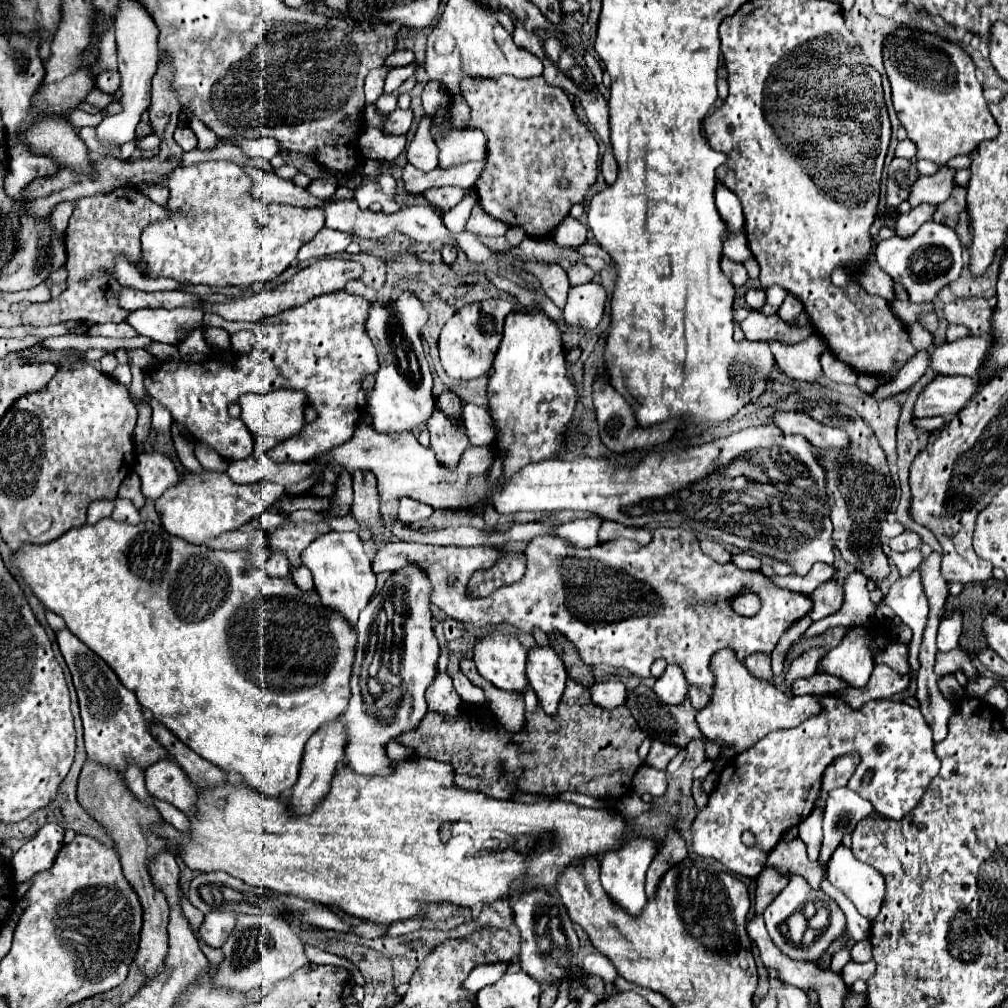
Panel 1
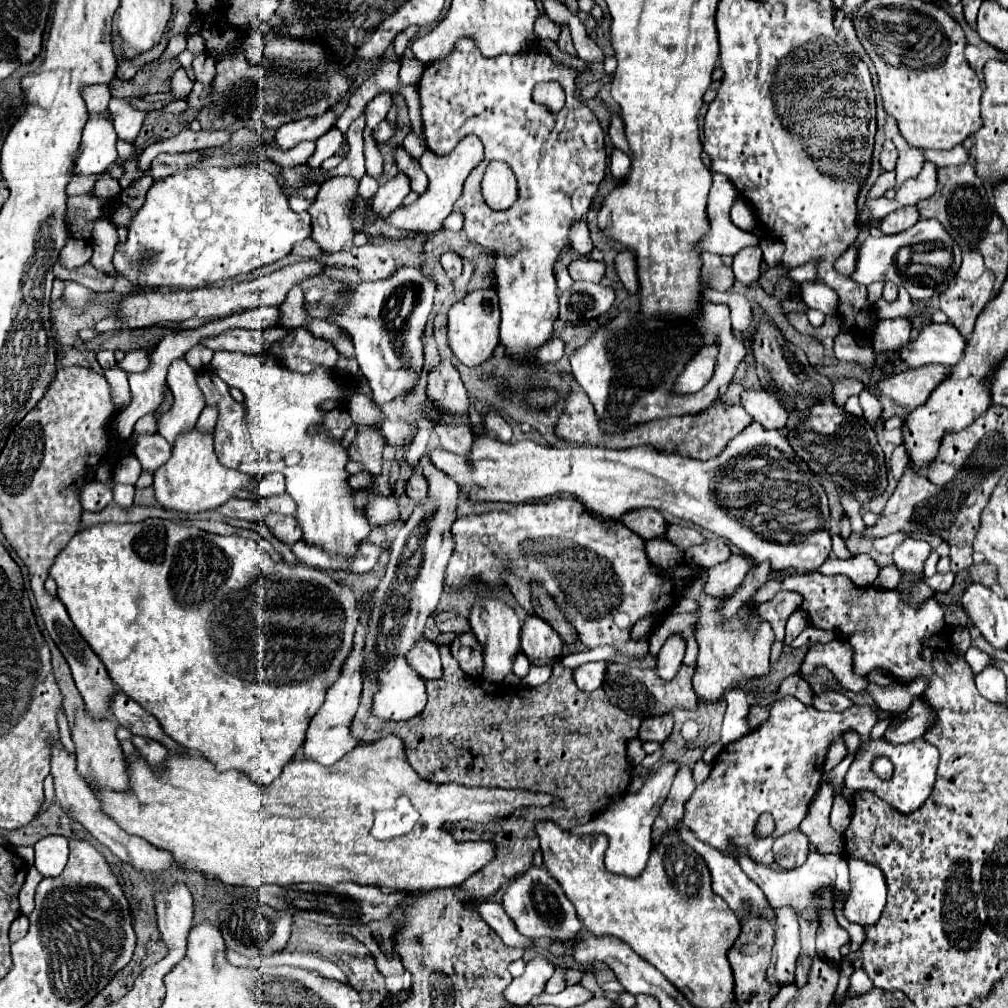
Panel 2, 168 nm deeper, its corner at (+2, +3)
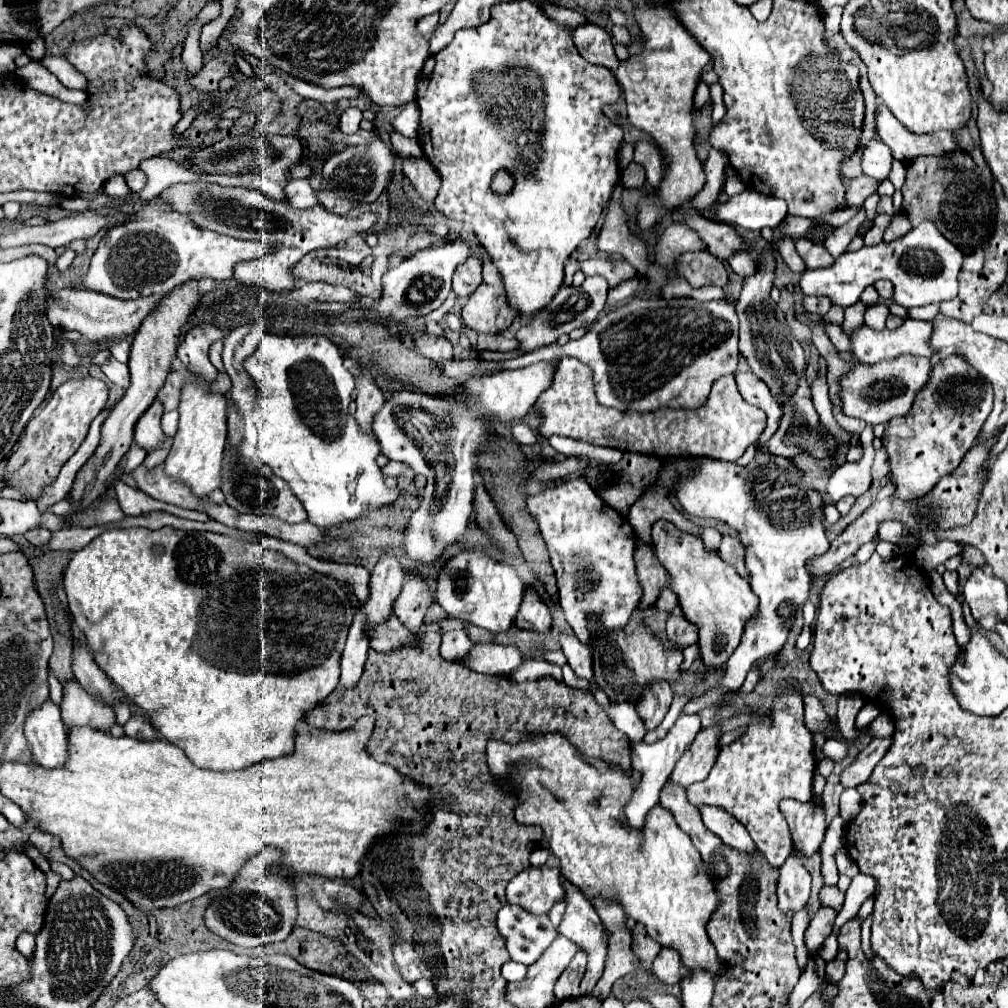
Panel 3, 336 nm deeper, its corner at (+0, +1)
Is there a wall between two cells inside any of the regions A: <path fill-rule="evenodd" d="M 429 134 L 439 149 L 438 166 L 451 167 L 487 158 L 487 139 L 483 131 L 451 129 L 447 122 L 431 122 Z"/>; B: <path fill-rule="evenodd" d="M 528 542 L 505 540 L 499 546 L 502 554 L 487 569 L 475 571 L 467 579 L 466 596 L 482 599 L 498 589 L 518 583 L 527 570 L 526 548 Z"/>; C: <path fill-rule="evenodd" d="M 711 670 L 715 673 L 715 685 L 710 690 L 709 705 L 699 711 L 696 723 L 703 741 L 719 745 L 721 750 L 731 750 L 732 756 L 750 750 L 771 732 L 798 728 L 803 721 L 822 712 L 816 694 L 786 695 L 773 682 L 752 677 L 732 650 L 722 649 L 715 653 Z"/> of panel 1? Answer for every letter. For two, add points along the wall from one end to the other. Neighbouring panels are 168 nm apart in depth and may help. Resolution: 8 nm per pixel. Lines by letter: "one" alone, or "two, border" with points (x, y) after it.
A: one
B: one
C: one

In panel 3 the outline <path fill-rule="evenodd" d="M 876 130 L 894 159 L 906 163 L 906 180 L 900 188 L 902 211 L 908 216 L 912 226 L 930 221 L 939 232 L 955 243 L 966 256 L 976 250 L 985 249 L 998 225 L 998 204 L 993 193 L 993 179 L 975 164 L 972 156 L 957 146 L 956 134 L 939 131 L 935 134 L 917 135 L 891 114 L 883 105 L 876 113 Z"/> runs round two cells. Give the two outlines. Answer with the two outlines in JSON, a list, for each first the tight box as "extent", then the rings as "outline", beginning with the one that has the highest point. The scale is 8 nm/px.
[{"extent":[876,105,959,164],"outline":[[[883,105],[878,107],[876,113],[876,130],[877,139],[891,149],[893,158],[906,164],[919,156],[940,156],[959,148],[955,133],[939,131],[935,134],[914,134]]]},{"extent":[900,151,998,256],"outline":[[[951,151],[940,156],[919,156],[906,165],[906,180],[900,188],[902,211],[912,226],[930,221],[939,232],[955,243],[966,256],[976,250],[985,249],[998,225],[998,204],[993,193],[993,179],[975,164],[965,151]]]}]

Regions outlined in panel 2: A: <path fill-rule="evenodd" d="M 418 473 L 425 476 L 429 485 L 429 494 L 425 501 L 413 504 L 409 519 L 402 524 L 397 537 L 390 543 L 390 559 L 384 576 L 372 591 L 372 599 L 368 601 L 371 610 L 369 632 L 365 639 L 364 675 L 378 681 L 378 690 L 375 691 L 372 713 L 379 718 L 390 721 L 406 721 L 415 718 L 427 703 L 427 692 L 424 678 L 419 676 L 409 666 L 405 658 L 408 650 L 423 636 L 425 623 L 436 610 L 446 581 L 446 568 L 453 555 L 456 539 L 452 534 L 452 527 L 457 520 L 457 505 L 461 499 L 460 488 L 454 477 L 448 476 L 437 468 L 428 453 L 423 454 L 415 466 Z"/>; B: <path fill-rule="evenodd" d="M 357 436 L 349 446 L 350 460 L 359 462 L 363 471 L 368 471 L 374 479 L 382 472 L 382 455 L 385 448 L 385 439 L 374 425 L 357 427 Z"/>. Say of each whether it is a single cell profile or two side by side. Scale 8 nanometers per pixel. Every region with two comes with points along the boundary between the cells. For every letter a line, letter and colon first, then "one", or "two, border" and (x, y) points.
A: one
B: one

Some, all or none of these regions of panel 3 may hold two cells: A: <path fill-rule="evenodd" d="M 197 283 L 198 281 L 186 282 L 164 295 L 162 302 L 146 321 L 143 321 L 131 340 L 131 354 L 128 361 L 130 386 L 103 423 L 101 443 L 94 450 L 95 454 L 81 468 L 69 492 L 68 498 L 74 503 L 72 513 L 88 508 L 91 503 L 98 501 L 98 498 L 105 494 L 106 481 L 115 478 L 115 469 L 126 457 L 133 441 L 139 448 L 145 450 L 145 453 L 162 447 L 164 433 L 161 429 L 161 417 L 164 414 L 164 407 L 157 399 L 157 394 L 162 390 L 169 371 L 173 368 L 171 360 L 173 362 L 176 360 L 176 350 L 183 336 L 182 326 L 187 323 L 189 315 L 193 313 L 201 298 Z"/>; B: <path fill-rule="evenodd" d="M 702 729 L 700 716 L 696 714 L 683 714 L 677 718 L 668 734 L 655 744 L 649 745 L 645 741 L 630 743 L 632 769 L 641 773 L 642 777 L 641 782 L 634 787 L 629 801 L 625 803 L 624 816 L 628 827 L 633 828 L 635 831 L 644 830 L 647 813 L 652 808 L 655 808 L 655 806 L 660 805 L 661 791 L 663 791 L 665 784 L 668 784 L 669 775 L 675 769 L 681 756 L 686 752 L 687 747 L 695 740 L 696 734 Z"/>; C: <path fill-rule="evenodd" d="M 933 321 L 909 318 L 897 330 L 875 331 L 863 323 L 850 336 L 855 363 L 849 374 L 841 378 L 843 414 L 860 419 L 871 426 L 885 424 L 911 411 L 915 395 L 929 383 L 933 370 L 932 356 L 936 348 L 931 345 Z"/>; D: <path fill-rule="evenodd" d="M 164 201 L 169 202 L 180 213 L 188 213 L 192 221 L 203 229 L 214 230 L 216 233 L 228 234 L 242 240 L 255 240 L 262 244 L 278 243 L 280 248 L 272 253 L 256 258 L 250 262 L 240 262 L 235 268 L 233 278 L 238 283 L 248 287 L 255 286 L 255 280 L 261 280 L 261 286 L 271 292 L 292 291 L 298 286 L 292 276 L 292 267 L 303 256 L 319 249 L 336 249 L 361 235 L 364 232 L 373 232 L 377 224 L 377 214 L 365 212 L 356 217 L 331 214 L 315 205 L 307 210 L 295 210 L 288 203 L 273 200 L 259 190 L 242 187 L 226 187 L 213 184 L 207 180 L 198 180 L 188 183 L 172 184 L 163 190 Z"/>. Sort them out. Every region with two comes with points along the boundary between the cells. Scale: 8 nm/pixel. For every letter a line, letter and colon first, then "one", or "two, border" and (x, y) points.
A: two, border (156, 398), (136, 422), (133, 432), (134, 440)
B: one
C: two, border (931, 359), (922, 355), (902, 354), (893, 359), (869, 364), (857, 362)
D: one

